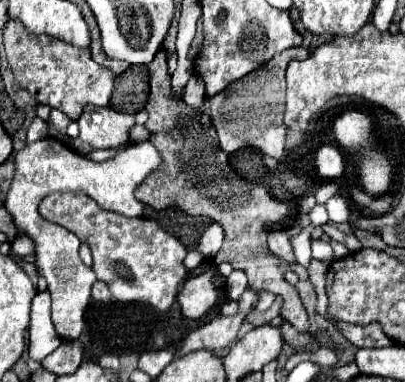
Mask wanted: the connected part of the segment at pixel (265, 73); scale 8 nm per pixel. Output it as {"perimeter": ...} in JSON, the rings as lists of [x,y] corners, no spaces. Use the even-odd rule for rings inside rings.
{"perimeter":[[[291,47],[275,55],[269,61],[269,65],[251,71],[247,77],[231,83],[223,93],[209,97],[209,115],[219,137],[219,145],[227,155],[243,147],[253,147],[273,159],[285,157],[285,135],[287,135],[287,127],[283,123],[285,69],[287,69],[287,61],[305,59],[307,55],[309,53],[305,47]],[[245,105],[275,105],[275,107],[265,107],[265,109],[259,107],[259,109],[245,111]]]}

